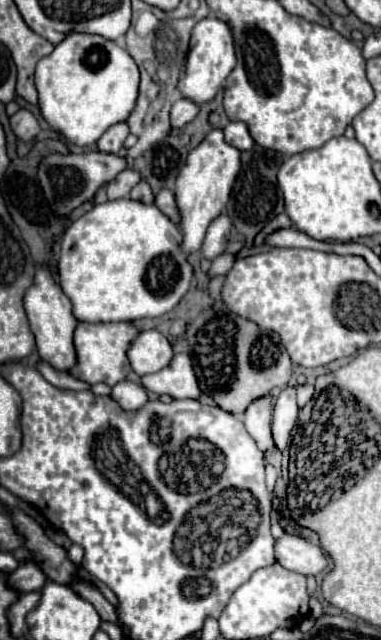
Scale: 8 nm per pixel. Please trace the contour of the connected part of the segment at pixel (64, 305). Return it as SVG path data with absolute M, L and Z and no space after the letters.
M36 267L36 279L34 287L30 287L24 295L24 307L30 321L30 329L36 337L36 347L48 365L52 365L56 371L70 371L76 363L76 351L74 351L74 327L78 325L78 319L72 313L72 303L60 289L60 285L54 283L52 273L44 267Z

